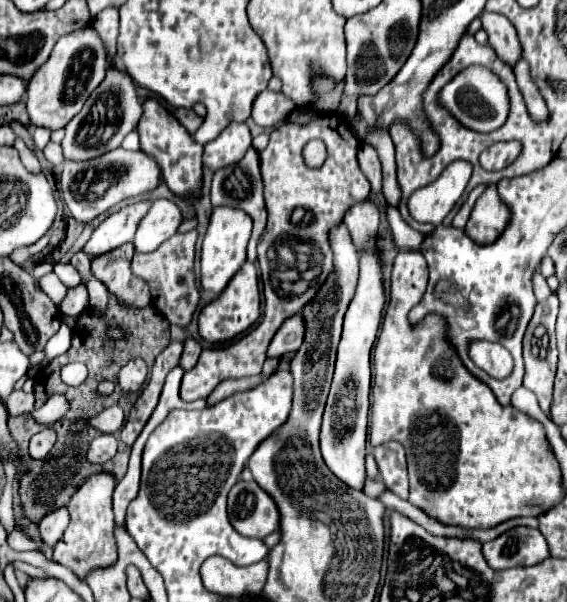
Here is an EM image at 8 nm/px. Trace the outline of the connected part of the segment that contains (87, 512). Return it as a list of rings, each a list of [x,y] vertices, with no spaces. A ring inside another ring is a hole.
[[[95,474],[91,476],[71,498],[69,502],[69,526],[63,538],[53,548],[53,562],[75,572],[79,580],[85,580],[93,570],[113,566],[117,562],[117,546],[113,538],[112,495],[115,488],[115,478],[111,474]]]

